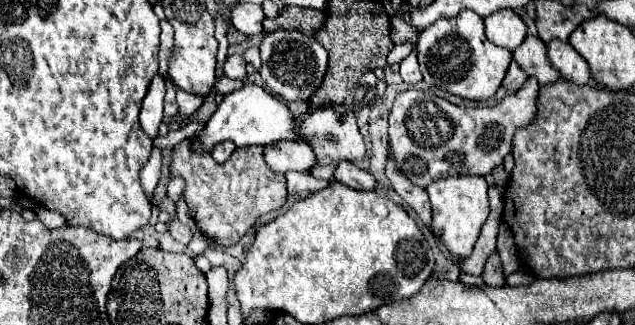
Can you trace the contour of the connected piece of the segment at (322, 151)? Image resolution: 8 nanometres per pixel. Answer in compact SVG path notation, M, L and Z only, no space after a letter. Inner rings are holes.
M320 107L316 111L312 111L302 123L300 127L304 127L304 133L308 135L308 145L312 149L316 149L316 163L314 167L308 171L310 175L318 177L318 179L332 179L332 173L338 165L338 161L346 159L346 161L358 161L366 155L366 147L362 141L362 135L356 127L356 117L354 111L346 109L330 109L330 107ZM328 135L332 135L332 139L328 139Z

